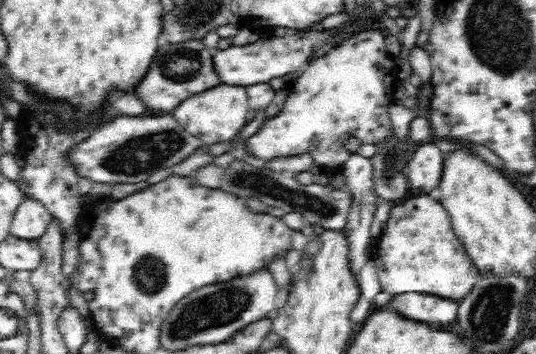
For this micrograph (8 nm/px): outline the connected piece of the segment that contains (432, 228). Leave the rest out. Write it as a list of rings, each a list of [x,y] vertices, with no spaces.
[[[409,195],[403,201],[393,204],[386,226],[370,254],[377,267],[381,290],[389,295],[421,292],[454,301],[460,301],[463,296],[467,296],[481,276],[475,265],[471,264],[471,259],[467,258],[459,239],[455,238],[451,222],[445,207],[439,200],[434,200],[429,195]]]

